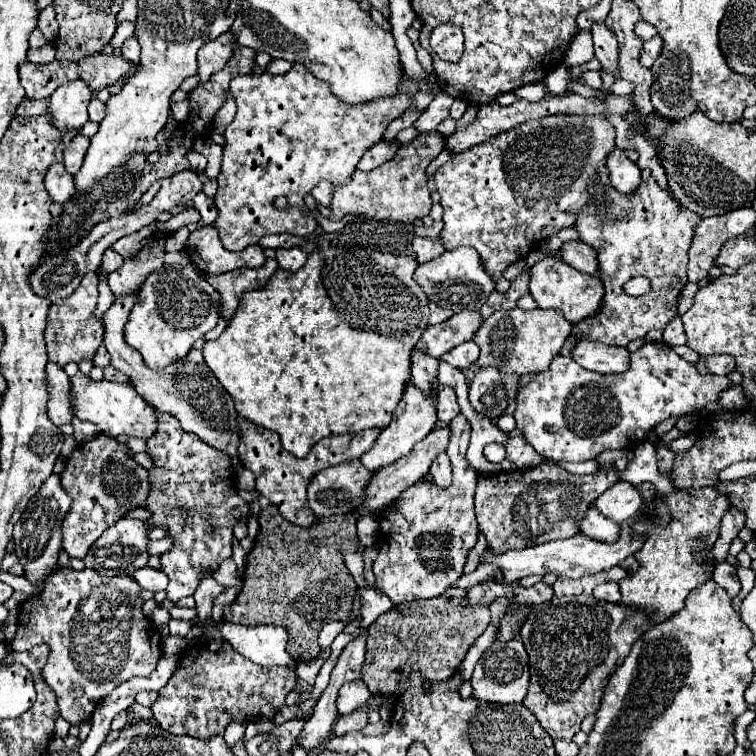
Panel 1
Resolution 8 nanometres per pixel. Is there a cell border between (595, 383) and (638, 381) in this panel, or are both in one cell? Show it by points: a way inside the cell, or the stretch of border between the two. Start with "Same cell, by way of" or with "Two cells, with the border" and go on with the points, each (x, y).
Same cell, by way of (617, 381)

